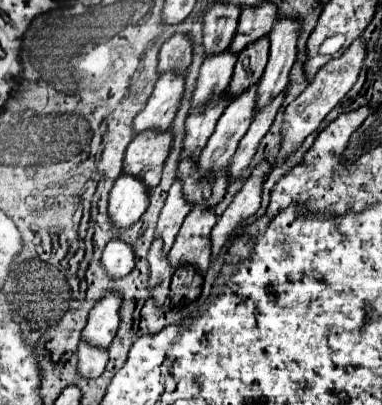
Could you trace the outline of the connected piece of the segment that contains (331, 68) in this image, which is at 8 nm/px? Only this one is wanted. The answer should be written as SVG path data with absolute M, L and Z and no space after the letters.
M362 37L354 39L354 43L342 53L342 57L338 59L330 59L326 65L322 65L322 69L318 69L318 73L314 75L314 81L304 89L304 93L300 97L296 97L284 113L284 127L282 127L282 151L278 155L278 159L286 159L290 153L294 153L294 149L324 121L324 117L340 103L340 99L352 89L352 85L356 83L362 65L364 65L364 57L366 57L366 41Z

